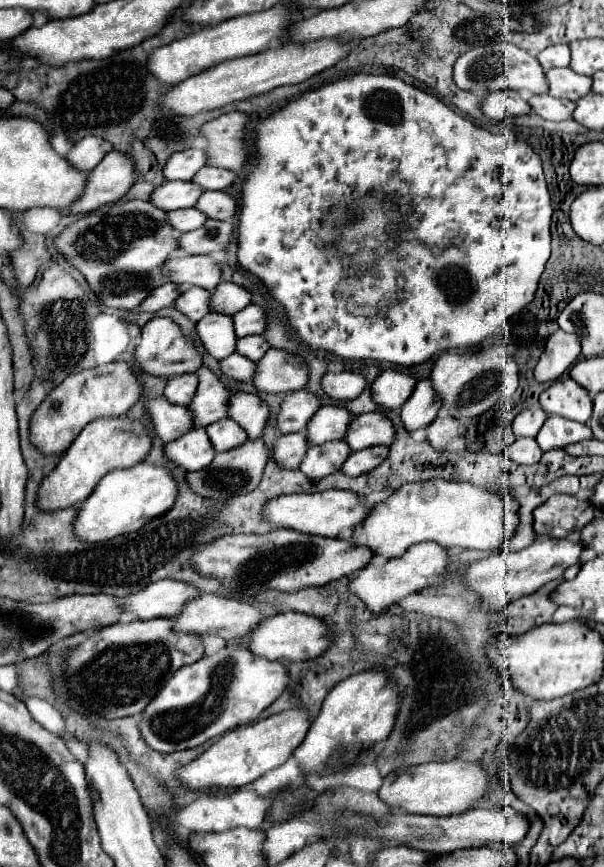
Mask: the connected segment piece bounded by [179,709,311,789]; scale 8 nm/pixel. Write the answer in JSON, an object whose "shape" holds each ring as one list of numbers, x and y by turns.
{"shape":[[287,709,283,713,261,719,257,723,237,727,233,731,227,731,217,743,213,743,195,761,179,769,179,777,183,779,183,785,191,789,213,787,213,785,243,787,259,779,267,771,281,767,301,745,309,727,311,727,311,719,307,709]]}

